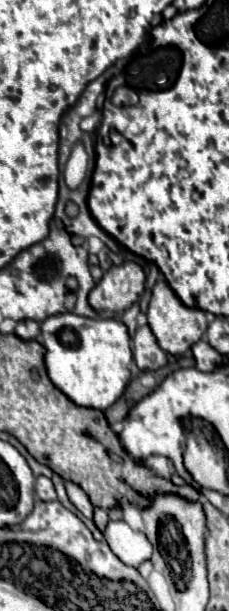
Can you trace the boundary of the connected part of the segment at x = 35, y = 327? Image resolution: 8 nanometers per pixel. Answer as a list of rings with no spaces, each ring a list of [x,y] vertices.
[[[20,321],[16,325],[16,335],[22,339],[22,341],[32,341],[40,335],[40,325],[36,321]]]

